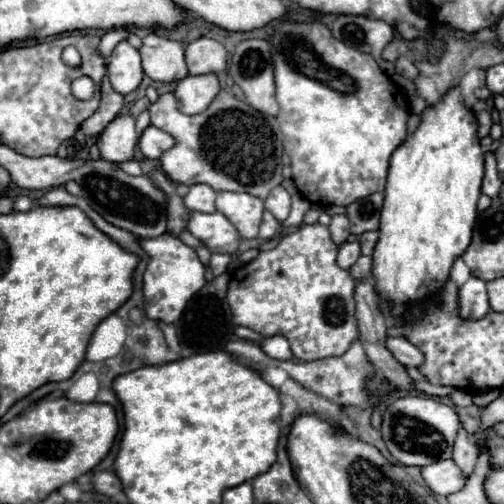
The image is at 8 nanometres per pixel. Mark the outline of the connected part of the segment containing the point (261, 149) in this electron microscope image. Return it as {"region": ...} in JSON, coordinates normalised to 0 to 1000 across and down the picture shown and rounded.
{"region":[[[437,181],[409,220],[381,232],[353,220],[341,185],[325,185],[294,224],[306,252],[349,276],[349,292],[317,312],[321,339],[345,363],[409,363],[425,379],[488,379],[516,395],[560,363],[560,268],[548,236],[472,200],[460,185]]]}

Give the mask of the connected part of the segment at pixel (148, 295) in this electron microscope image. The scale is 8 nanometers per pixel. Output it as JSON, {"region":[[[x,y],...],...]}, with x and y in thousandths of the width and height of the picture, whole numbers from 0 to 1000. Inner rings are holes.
{"region":[[[333,462],[310,474],[278,474],[278,490],[294,506],[294,526],[282,546],[290,629],[321,641],[349,641],[349,633],[357,633],[361,617],[369,613],[373,593],[409,562],[405,526],[381,490],[365,486],[353,470]]]}

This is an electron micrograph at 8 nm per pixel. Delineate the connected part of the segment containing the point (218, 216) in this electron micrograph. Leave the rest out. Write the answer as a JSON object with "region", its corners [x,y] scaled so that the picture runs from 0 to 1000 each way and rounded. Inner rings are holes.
{"region":[[[381,419],[373,435],[373,458],[385,470],[393,470],[417,498],[429,502],[464,506],[476,486],[468,450],[433,419],[429,423]]]}

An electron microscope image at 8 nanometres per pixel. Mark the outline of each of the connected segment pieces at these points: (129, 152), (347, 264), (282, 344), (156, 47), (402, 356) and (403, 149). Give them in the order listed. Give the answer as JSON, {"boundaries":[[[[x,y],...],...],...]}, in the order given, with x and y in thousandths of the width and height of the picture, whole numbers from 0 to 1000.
{"boundaries":[[[[234,228],[226,240],[210,248],[190,284],[202,315],[214,315],[230,327],[266,315],[266,296],[274,284],[266,240],[270,236],[262,228]]],[[[706,478],[706,482],[679,482],[675,486],[675,494],[671,494],[671,530],[679,530],[679,534],[694,534],[702,522],[706,522],[706,514],[714,510],[714,482]]],[[[540,665],[540,669],[524,669],[524,677],[516,681],[516,692],[544,708],[544,712],[579,712],[579,696],[571,685],[571,673],[563,673],[563,665]]],[[[294,65],[282,77],[278,109],[282,121],[290,117],[286,145],[302,161],[341,165],[373,153],[373,129],[365,125],[365,89],[357,81]]],[[[770,669],[766,685],[782,700],[782,708],[806,728],[833,728],[833,720],[841,720],[841,700],[825,685],[810,681],[810,673],[802,669]]],[[[901,173],[869,208],[857,208],[837,224],[833,252],[774,312],[770,363],[762,379],[766,391],[750,454],[754,470],[738,502],[738,550],[754,601],[762,617],[782,629],[782,645],[802,641],[802,633],[794,633],[794,617],[802,617],[810,601],[849,593],[865,569],[881,569],[881,554],[893,550],[901,518],[929,494],[937,474],[937,442],[944,438],[956,347],[960,300],[952,292],[952,276],[944,272],[944,232],[921,212],[913,173]]]]}

